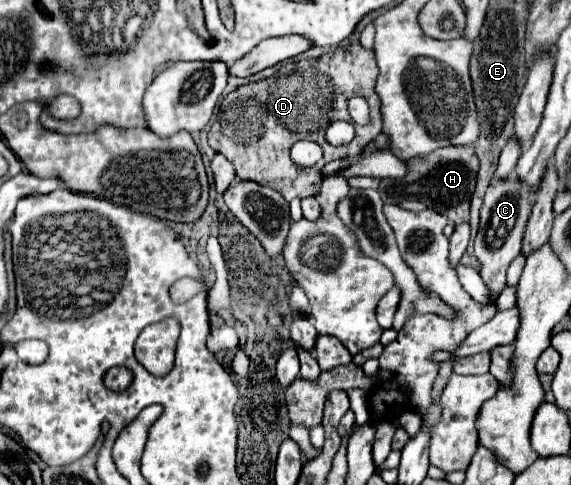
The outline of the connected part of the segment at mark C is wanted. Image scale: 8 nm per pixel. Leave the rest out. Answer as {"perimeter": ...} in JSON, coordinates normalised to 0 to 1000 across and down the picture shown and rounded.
{"perimeter":[[[900,361],[886,373],[872,373],[855,386],[844,431],[841,431],[841,472],[830,493],[830,526],[841,542],[841,571],[855,592],[855,608],[862,625],[876,612],[886,592],[886,555],[907,530],[918,468],[928,443],[928,410],[932,398],[921,381],[914,381]]]}

